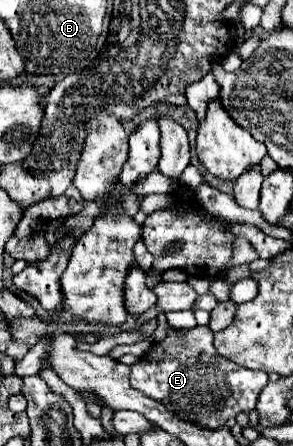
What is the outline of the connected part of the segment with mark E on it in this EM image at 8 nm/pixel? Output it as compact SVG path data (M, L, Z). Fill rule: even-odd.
M197 326L185 336L169 332L163 340L161 358L143 356L139 364L131 366L133 388L155 400L161 400L179 418L207 428L221 428L237 414L255 410L259 392L267 382L269 378L265 372L241 368L239 364L219 356L213 346L213 332L207 326Z

